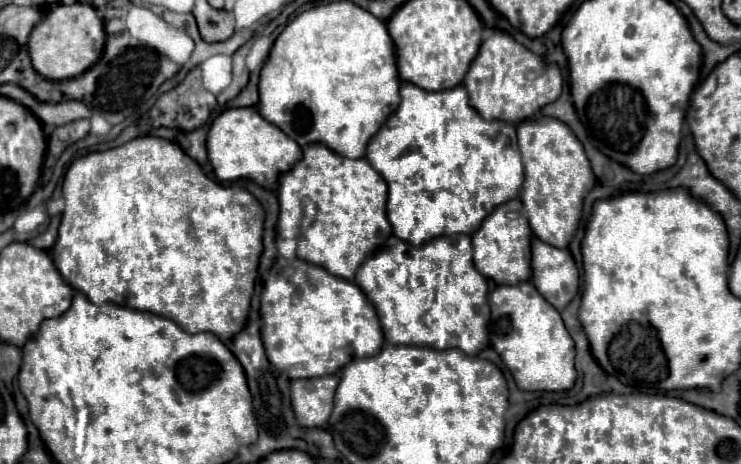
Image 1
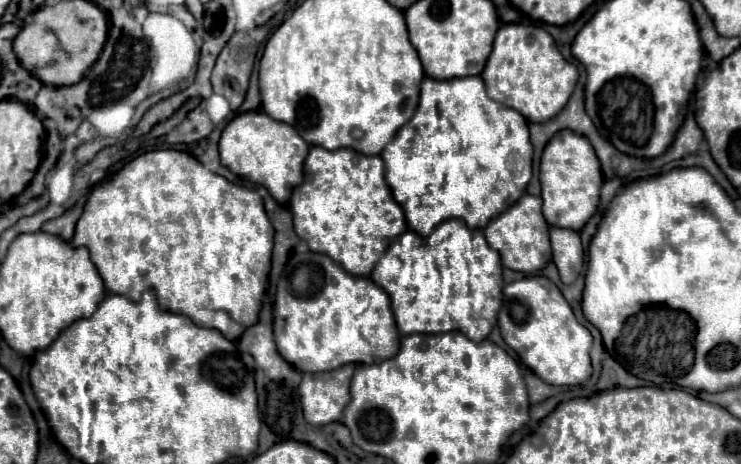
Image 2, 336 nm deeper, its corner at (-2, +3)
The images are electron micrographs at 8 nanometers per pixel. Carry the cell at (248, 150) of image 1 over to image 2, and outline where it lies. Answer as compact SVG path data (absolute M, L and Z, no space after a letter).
M244 112L238 114L220 136L220 160L230 172L244 176L256 184L268 188L274 200L284 204L290 198L292 188L296 188L304 180L304 160L308 156L310 146L292 130L292 126L284 122L276 122L268 114Z

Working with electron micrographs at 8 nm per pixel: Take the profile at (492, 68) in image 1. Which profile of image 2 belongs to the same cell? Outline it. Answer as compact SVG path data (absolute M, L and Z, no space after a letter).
M502 23L482 72L482 80L492 100L514 108L528 122L546 122L564 108L564 102L568 102L578 80L578 68L564 60L552 36L544 28Z

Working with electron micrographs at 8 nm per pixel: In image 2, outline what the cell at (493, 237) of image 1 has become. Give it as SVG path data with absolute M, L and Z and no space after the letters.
M524 194L516 204L512 204L504 214L496 216L486 228L484 228L486 242L500 254L502 264L510 270L532 274L542 270L552 256L550 240L548 240L548 224L542 216L542 202L538 196Z

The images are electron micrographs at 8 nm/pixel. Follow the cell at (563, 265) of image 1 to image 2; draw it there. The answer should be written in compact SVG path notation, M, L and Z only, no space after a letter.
M550 228L550 244L552 244L552 262L558 268L560 280L564 284L572 284L582 272L584 264L580 234L574 230Z

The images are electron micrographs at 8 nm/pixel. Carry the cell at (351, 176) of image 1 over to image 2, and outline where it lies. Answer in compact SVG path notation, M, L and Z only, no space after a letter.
M312 146L304 162L304 182L296 186L290 198L290 210L294 216L296 234L308 242L312 252L324 252L334 262L340 262L344 270L356 276L370 276L378 258L386 252L390 242L408 230L404 212L392 198L388 184L384 180L384 162L380 156L364 156L356 150L324 150L322 146Z

